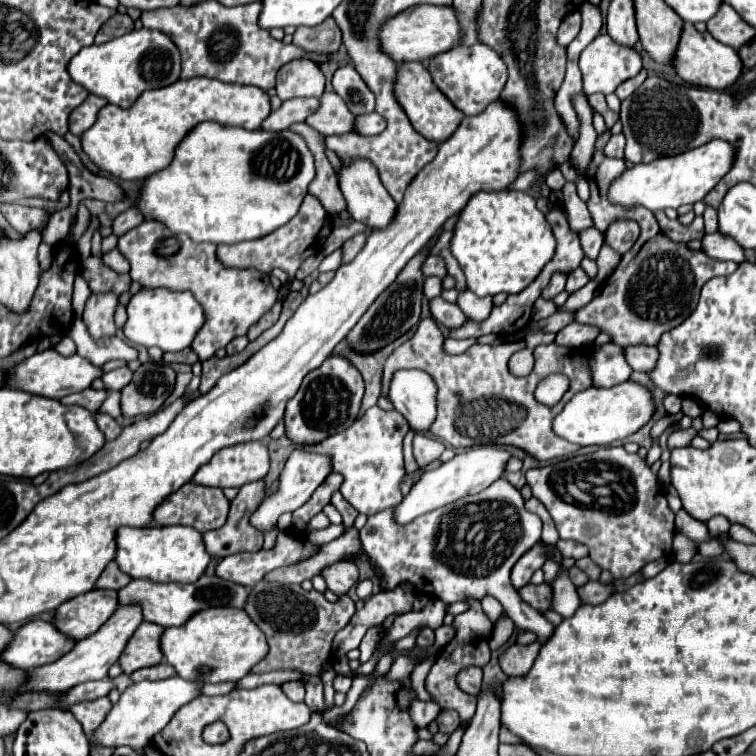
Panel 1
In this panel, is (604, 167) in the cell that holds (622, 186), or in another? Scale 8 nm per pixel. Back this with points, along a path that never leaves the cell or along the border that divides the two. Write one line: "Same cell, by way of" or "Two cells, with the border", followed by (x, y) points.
Two cells, with the border (627, 168), (623, 174), (620, 174), (611, 181), (607, 191), (608, 200), (628, 210), (641, 206), (655, 213)

